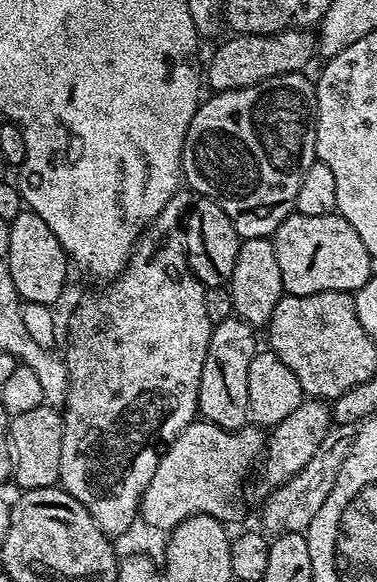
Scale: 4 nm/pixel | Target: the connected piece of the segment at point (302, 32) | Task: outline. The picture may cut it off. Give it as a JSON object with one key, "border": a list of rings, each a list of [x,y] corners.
{"border":[[[303,28],[294,30],[282,30],[280,34],[235,34],[228,42],[223,42],[215,50],[215,55],[211,58],[211,63],[205,66],[205,82],[212,87],[212,91],[236,90],[251,86],[255,82],[260,82],[263,78],[272,78],[278,74],[297,74],[306,71],[307,65],[317,54],[317,38],[314,33]]]}

